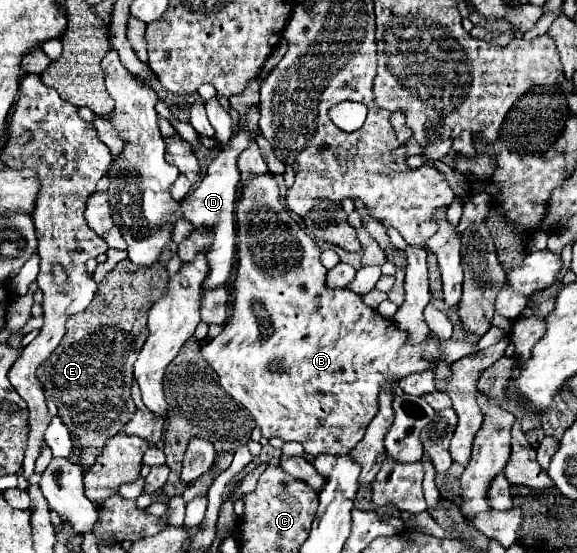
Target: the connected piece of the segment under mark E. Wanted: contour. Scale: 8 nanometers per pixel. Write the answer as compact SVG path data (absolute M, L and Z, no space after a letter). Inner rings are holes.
M167 245L151 269L139 269L139 265L133 265L127 259L119 261L97 285L95 301L91 301L83 313L67 319L63 341L39 367L43 391L55 401L61 421L71 429L75 443L81 449L83 473L95 463L105 439L119 433L127 423L127 417L131 419L135 413L135 403L131 399L133 363L147 339L147 311L167 289L169 275L165 263L175 253L177 245ZM115 329L125 333L115 333Z

